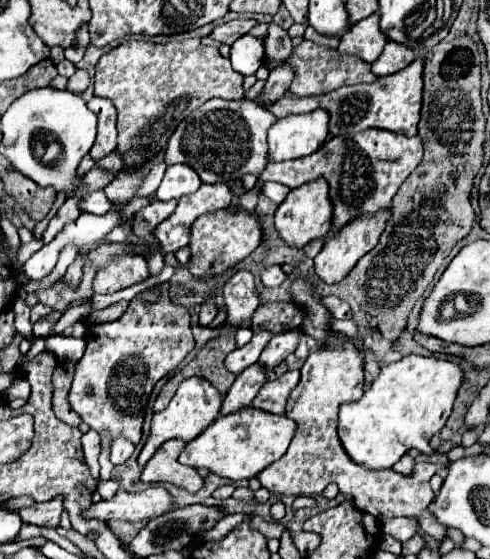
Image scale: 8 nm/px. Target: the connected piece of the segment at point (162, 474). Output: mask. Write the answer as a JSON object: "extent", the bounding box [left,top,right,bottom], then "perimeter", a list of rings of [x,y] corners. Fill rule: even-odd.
{"extent":[139,440,203,494],"perimeter":[[[177,440],[165,442],[165,446],[161,446],[153,454],[153,458],[147,462],[139,480],[141,482],[169,482],[191,494],[197,492],[203,486],[203,478],[193,468],[177,462],[183,446],[185,442],[177,442]]]}

